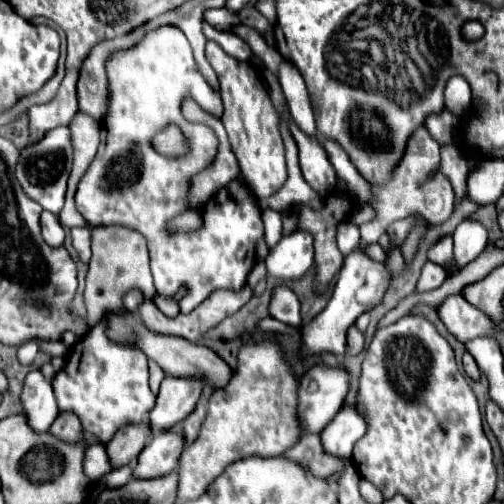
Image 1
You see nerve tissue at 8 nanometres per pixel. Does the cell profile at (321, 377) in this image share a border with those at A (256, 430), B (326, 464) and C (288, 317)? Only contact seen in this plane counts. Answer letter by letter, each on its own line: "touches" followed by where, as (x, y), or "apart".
A: touches (296, 409)
B: touches (310, 433)
C: apart

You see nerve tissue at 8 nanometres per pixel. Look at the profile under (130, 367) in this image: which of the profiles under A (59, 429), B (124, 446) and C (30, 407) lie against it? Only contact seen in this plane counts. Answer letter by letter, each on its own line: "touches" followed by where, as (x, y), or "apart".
A: touches (78, 419)
B: touches (123, 426)
C: touches (54, 396)

